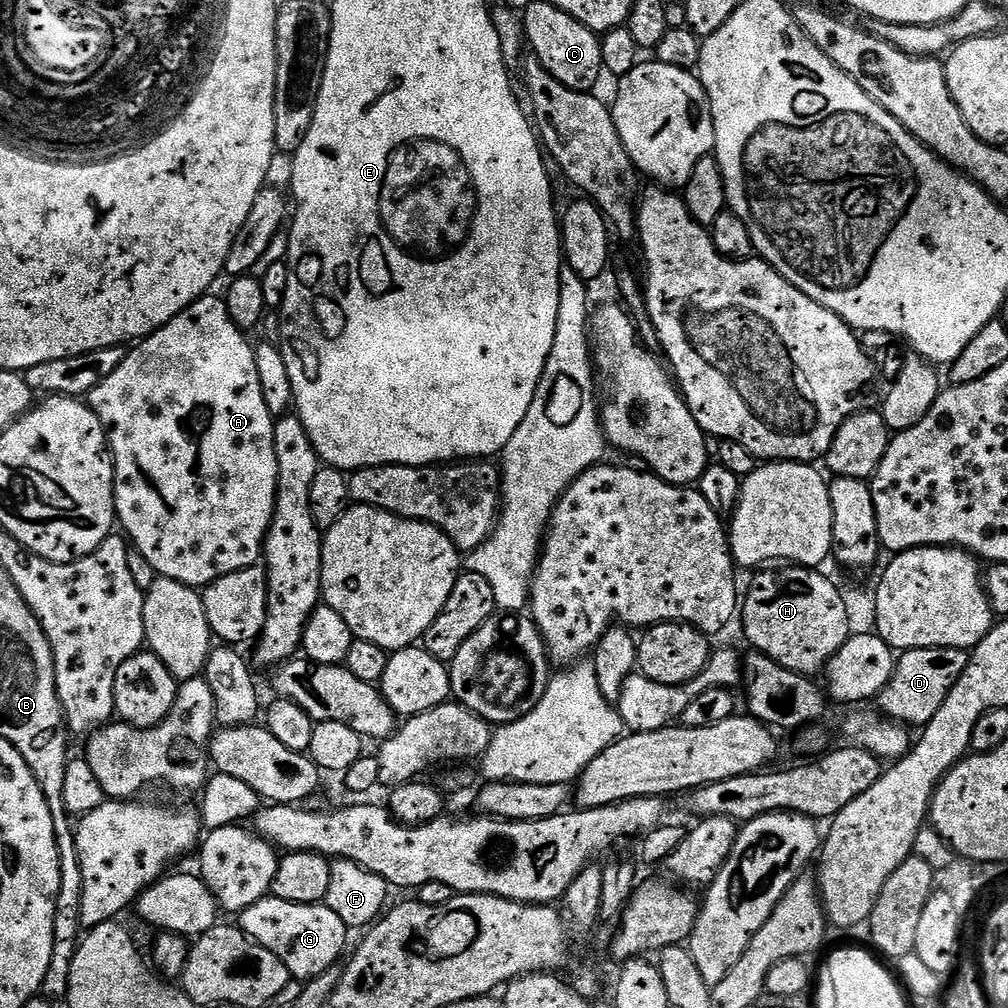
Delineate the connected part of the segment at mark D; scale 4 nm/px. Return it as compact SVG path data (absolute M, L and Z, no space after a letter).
M909 648L901 651L896 662L896 669L892 671L890 682L886 682L886 686L879 694L879 711L889 720L895 720L905 726L928 724L930 718L934 718L934 714L938 714L942 702L946 702L946 694L950 694L954 682L958 682L958 678L962 678L962 670L966 670L968 657L969 653L963 648Z

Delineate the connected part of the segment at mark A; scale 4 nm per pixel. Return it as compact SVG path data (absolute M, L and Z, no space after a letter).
M205 294L178 314L166 326L144 337L127 353L124 361L112 374L103 378L86 396L88 407L93 408L108 433L108 447L112 453L112 469L116 472L114 494L116 495L116 519L131 547L154 566L157 576L165 576L174 582L203 590L218 578L234 574L243 568L259 565L264 551L264 539L272 524L278 490L278 454L274 450L276 420L266 408L261 383L255 366L255 347L248 341L245 329L232 321L230 310L219 295Z

